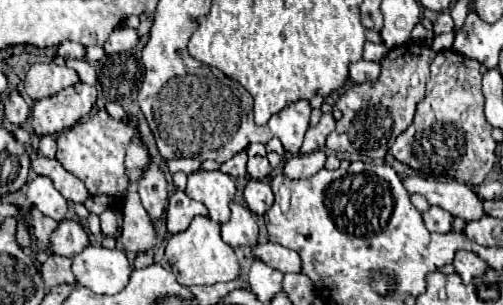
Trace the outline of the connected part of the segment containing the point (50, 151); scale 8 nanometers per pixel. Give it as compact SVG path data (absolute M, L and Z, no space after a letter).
M51 136L41 138L41 144L39 144L41 156L45 156L45 158L55 158L55 150L57 150L57 146L55 146L55 140L53 140Z

